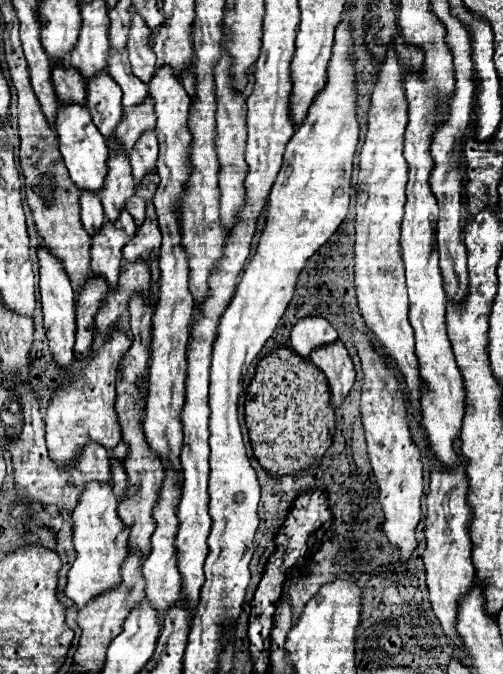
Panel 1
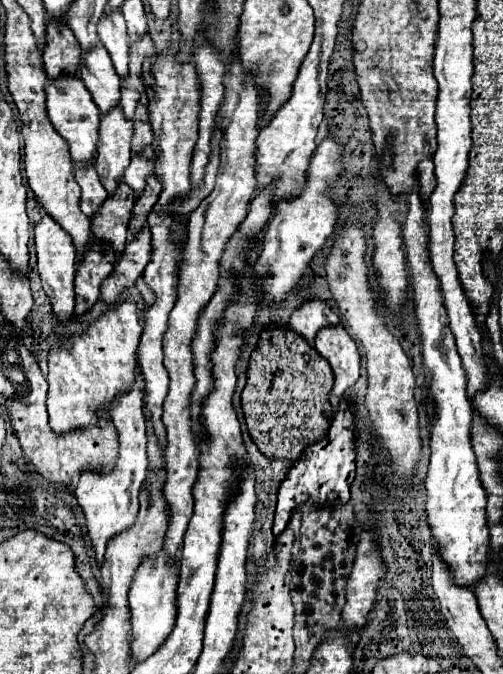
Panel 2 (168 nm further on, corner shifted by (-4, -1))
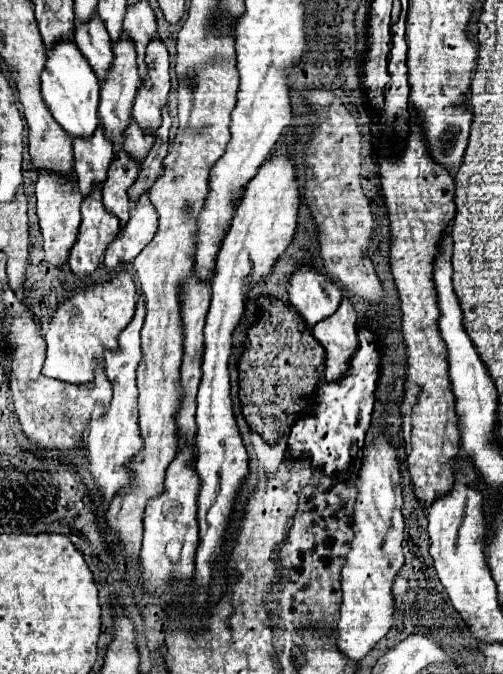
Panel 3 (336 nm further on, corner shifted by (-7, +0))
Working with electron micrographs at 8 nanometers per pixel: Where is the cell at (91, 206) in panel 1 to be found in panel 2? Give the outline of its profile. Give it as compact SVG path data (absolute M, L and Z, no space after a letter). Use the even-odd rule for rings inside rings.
M75 165L75 179L81 187L81 211L91 219L99 213L101 205L107 199L107 191L103 189L95 167L91 165Z

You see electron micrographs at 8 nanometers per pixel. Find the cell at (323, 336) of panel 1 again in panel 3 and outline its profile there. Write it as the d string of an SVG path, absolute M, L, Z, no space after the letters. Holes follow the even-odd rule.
M296 268L288 282L290 304L304 318L308 328L332 316L342 300L342 290L316 268Z

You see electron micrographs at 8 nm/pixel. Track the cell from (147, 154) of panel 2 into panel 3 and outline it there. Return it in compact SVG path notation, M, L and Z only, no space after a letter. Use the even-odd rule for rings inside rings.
M132 118L132 124L128 124L128 128L124 130L124 150L134 156L136 162L142 162L142 156L146 156L148 148L154 144L154 138L140 132L140 128L136 126L134 118Z

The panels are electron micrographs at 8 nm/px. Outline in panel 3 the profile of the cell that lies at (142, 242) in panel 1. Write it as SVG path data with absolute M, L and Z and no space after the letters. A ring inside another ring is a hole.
M164 106L164 112L162 112L162 124L160 128L156 130L156 142L154 146L148 150L146 158L140 162L140 172L138 172L138 178L136 182L132 184L128 196L130 196L130 202L138 202L140 194L148 192L150 186L154 184L154 180L160 176L162 172L162 160L164 156L168 154L168 132L170 132L170 114L168 114L168 106Z

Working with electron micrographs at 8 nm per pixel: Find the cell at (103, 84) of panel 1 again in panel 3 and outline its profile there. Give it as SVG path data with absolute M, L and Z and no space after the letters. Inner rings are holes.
M92 16L88 24L76 24L74 44L88 58L88 64L96 72L100 80L104 80L110 64L112 64L112 40L108 40L108 32L104 32L104 24Z

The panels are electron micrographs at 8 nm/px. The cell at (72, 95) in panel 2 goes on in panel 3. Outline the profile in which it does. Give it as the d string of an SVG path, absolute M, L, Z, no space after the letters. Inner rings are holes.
M56 44L52 52L46 52L46 64L40 78L42 96L54 120L74 138L92 136L98 126L100 80L96 80L96 74L92 72L92 68L88 68L88 60L84 60L84 54L76 48L76 44Z

